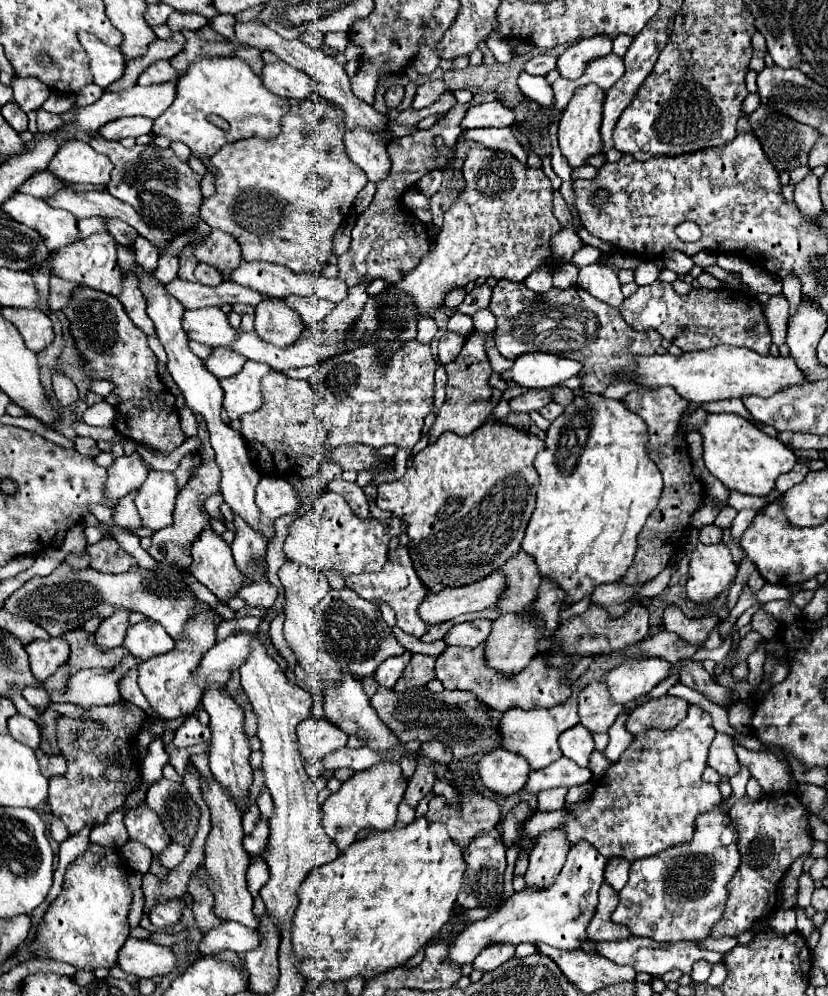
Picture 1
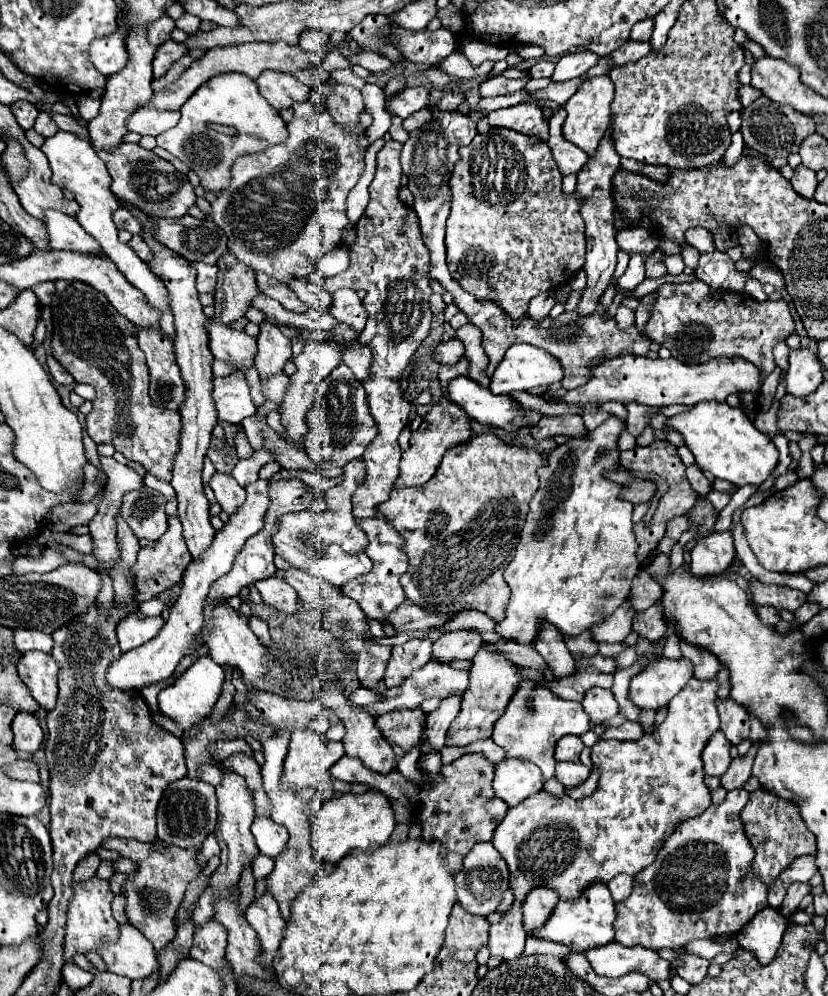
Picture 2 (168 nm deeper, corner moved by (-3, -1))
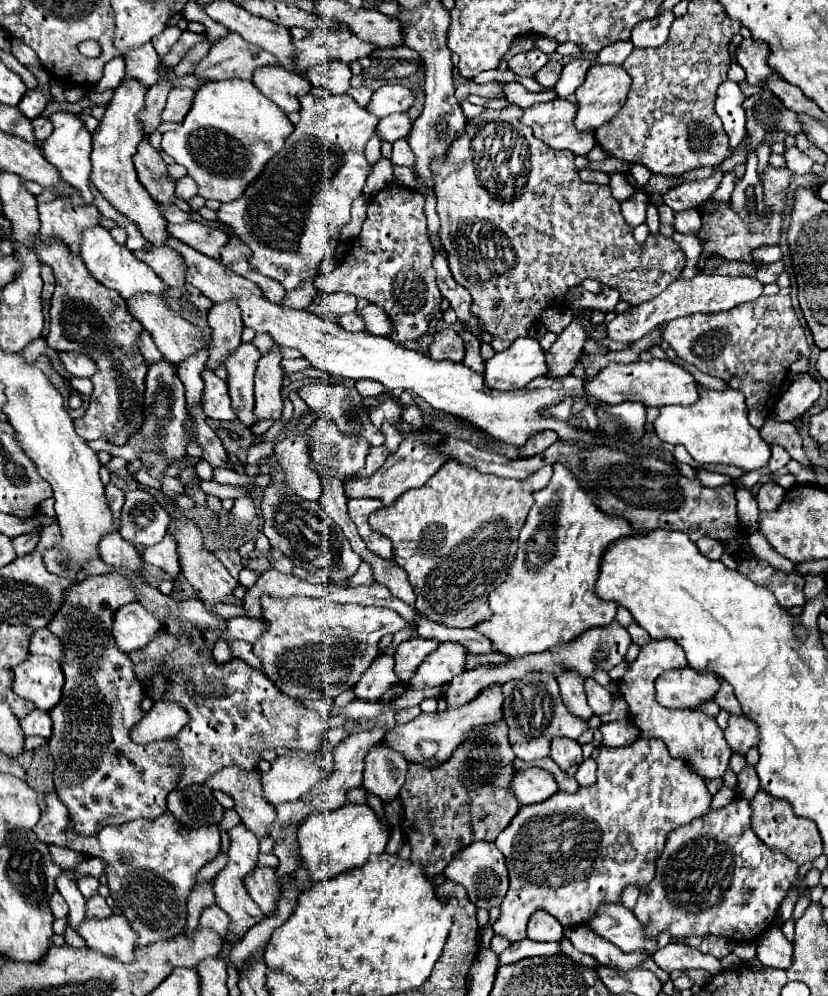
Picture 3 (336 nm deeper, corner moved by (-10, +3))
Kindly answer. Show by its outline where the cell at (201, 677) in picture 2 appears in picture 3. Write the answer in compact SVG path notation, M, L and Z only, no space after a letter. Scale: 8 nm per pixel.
M161 699L153 705L149 713L145 713L143 721L139 723L141 725L135 725L135 729L131 729L131 739L147 743L155 739L175 737L189 723L189 713L181 703Z

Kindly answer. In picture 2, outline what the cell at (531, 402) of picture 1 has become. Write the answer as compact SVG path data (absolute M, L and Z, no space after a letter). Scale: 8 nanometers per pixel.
M620 355L602 361L590 373L586 385L568 391L562 397L562 403L642 403L648 407L666 407L666 405L696 405L698 401L714 399L724 401L730 393L738 391L758 391L760 389L760 371L744 361L742 357L736 359L712 359L706 365L684 365L678 359L648 359L638 355Z

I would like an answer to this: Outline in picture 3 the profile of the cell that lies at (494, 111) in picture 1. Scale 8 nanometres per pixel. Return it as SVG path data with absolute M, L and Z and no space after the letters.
M555 99L549 103L535 103L527 109L523 109L521 123L531 127L533 135L537 139L541 139L543 143L547 143L551 149L569 149L575 155L587 155L595 147L595 137L593 137L593 133L579 133L575 129L575 125L573 125L575 111L577 111L577 107L565 99Z

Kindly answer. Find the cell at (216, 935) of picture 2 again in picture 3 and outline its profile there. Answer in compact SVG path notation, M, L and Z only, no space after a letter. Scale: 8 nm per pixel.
M211 905L211 907L205 907L203 913L201 913L201 921L199 921L199 927L207 927L207 929L213 929L219 937L225 939L227 931L229 931L229 925L231 925L231 919L217 907L217 905Z

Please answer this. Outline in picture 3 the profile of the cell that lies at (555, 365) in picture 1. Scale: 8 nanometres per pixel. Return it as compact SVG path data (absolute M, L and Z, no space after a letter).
M521 337L485 363L483 377L491 389L517 391L543 373L547 373L545 351L535 339Z

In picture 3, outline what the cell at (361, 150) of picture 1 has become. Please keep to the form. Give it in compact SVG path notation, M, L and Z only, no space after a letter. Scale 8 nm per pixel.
M333 61L331 65L319 65L319 69L311 69L311 73L307 73L311 85L321 85L333 91L333 95L345 95L351 87L351 77L353 75L349 65L343 65L339 61Z

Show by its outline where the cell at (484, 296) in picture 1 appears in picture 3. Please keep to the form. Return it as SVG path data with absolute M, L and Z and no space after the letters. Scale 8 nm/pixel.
M462 331L460 336L464 340L465 346L463 364L474 371L483 373L484 365L482 364L484 360L480 357L481 342L470 331Z

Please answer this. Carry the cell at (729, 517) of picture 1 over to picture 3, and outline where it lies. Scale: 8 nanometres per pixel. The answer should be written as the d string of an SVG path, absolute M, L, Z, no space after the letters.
M763 483L757 491L757 503L759 503L759 509L763 511L771 511L775 509L781 501L783 501L783 495L785 495L785 489L777 483Z

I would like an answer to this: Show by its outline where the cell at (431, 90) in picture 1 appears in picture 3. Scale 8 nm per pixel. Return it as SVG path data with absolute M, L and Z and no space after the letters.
M383 85L375 91L367 111L371 111L373 115L377 115L381 119L381 117L387 117L393 113L409 111L413 103L415 103L415 95L407 87Z

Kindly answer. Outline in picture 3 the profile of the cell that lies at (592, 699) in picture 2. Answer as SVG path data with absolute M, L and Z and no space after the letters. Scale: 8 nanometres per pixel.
M593 679L585 681L585 695L587 695L587 703L593 709L593 713L603 715L613 709L613 695L605 687L601 687L597 681Z

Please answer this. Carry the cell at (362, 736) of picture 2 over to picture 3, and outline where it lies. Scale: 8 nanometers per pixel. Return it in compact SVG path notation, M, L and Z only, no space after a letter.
M375 743L365 755L363 789L381 797L381 801L391 801L399 795L399 789L407 775L407 759L395 749Z

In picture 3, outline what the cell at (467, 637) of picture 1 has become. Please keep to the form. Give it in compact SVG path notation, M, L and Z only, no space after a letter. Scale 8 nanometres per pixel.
M445 641L439 643L435 653L427 655L427 661L419 665L419 673L415 675L415 681L411 681L411 687L435 687L449 683L455 675L459 675L465 669L467 663L467 649L461 643Z

